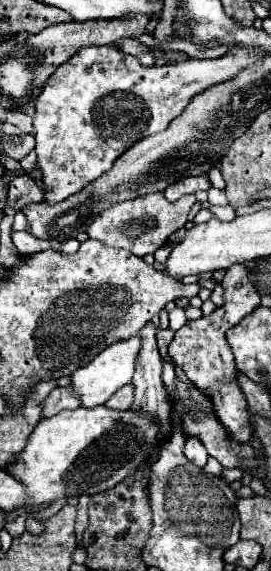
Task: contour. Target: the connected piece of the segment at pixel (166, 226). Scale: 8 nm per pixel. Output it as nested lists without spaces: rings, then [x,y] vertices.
[[[148,193],[144,197],[122,201],[122,203],[112,205],[110,209],[100,211],[100,215],[90,223],[86,233],[92,239],[102,241],[104,245],[128,249],[136,257],[144,257],[148,253],[154,253],[156,249],[160,249],[174,231],[178,231],[186,225],[188,213],[194,203],[196,203],[194,195],[184,195],[182,199],[170,203],[170,201],[166,201],[164,193]]]

